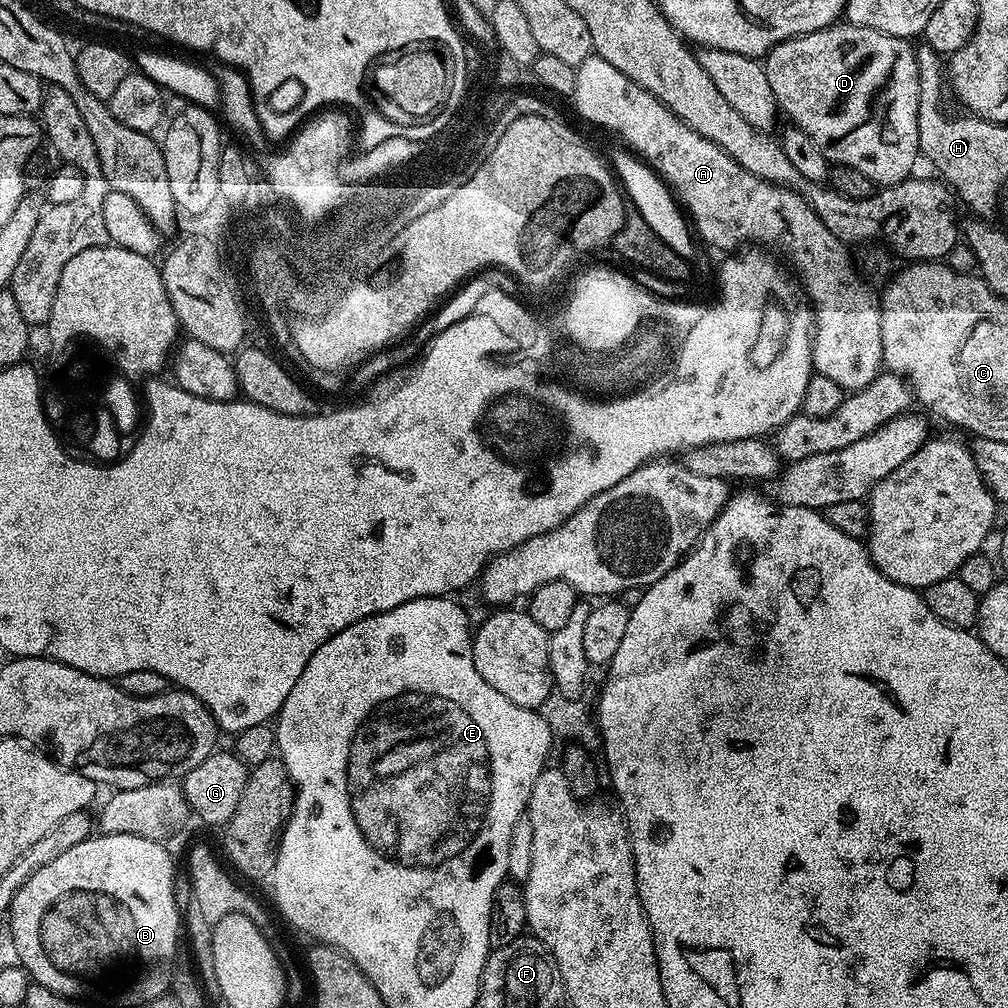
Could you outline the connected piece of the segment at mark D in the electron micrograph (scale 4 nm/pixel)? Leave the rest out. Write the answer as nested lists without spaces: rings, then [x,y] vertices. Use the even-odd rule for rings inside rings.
[[[837,22],[828,28],[814,30],[810,34],[802,34],[790,38],[781,44],[775,44],[768,51],[768,55],[763,57],[763,68],[766,78],[769,79],[770,87],[774,92],[774,98],[779,104],[779,111],[784,116],[788,115],[793,125],[802,129],[806,134],[810,134],[810,142],[822,150],[822,154],[827,158],[829,165],[839,166],[844,170],[851,170],[858,174],[866,174],[875,185],[888,187],[900,184],[909,179],[916,168],[916,160],[920,156],[920,143],[918,142],[918,106],[920,105],[920,79],[918,78],[918,62],[916,61],[916,48],[909,41],[882,34],[878,30],[870,30],[866,26],[858,26],[847,22]]]

